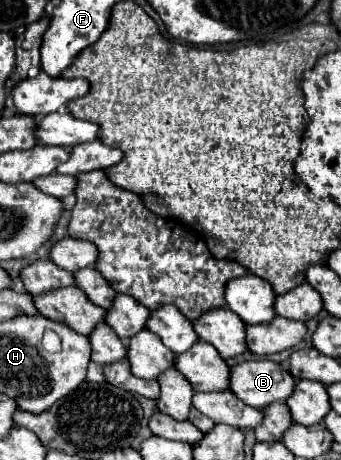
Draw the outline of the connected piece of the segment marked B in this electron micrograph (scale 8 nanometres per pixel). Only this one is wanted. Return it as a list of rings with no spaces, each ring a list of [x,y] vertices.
[[[272,360],[242,362],[230,372],[230,390],[258,410],[274,402],[286,402],[294,386],[294,376]]]

